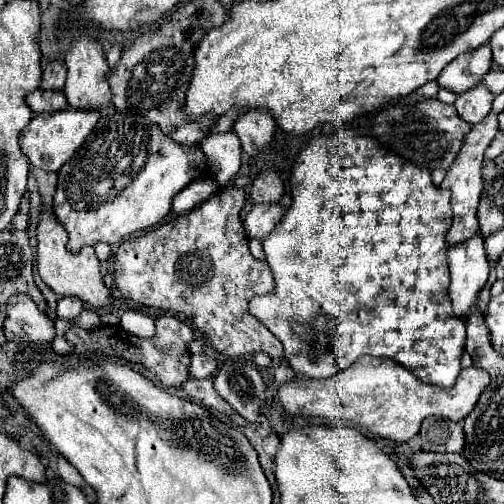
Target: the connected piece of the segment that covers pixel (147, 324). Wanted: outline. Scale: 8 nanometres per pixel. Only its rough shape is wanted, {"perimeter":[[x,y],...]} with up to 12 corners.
{"perimeter":[[126,310],[120,326],[136,336],[154,336],[154,318]]}

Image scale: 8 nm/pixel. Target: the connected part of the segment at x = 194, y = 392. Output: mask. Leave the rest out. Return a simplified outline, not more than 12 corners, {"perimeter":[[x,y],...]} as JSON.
{"perimeter":[[190,378],[184,392],[196,402],[232,414],[226,400],[214,390],[212,378]]}

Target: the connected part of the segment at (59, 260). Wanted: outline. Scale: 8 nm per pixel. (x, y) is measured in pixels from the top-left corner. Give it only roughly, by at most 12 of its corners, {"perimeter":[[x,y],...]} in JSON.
{"perimeter":[[42,204],[36,226],[38,274],[58,296],[102,308],[92,246],[66,250],[66,228]]}

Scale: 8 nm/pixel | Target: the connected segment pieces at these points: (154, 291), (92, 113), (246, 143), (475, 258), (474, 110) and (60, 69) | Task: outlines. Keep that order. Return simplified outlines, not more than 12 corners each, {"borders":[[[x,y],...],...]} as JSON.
{"borders":[[[244,190],[122,242],[124,298],[182,312],[224,356],[280,340],[248,300],[274,290],[248,250]],[[100,110],[32,116],[20,146],[56,172],[96,126]],[[268,110],[240,112],[232,128],[242,150],[256,154],[272,138]],[[480,234],[448,246],[454,314],[466,318],[488,280]],[[484,84],[458,94],[462,120],[478,124],[490,112],[494,94]],[[64,60],[44,64],[42,88],[62,88],[66,82]]]}

